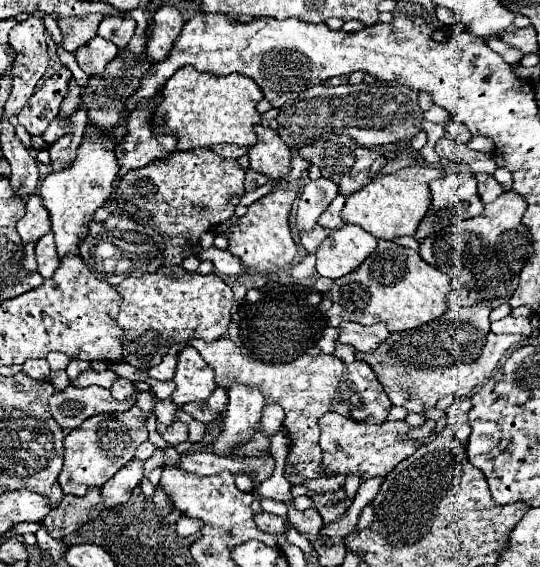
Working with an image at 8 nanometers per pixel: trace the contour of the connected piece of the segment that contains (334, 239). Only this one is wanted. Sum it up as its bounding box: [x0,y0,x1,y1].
[317,225,377,279]

